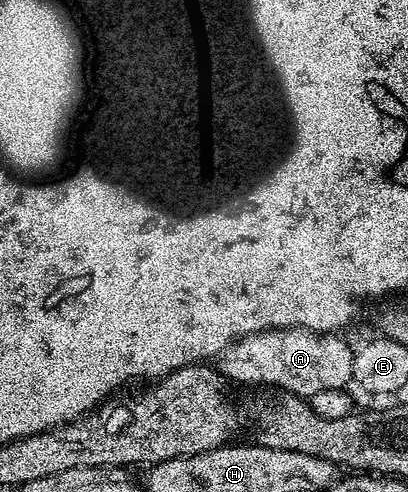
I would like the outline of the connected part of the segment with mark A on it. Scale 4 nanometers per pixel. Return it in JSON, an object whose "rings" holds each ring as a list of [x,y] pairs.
{"rings":[[[278,328],[271,332],[256,332],[253,336],[240,337],[219,357],[218,371],[229,381],[268,384],[264,386],[305,398],[318,394],[318,390],[347,389],[353,383],[354,348],[342,337],[340,334],[311,332],[305,328]]]}

